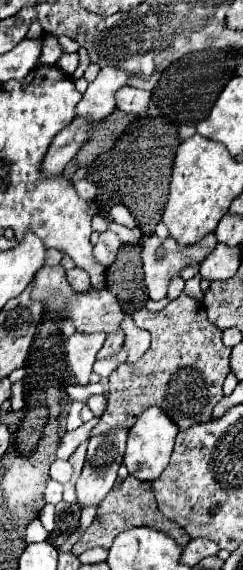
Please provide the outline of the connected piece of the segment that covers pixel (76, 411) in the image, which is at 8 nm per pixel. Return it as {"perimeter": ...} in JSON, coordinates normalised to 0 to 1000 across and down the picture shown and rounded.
{"perimeter":[[[296,707],[288,718],[280,718],[280,728],[272,728],[272,754],[305,754],[342,744],[333,732],[333,718],[346,712],[342,707]]]}

